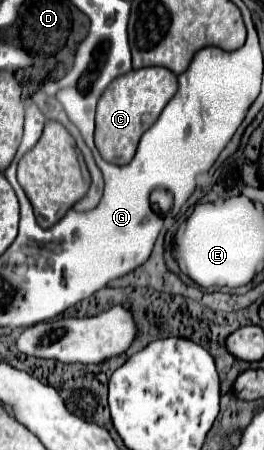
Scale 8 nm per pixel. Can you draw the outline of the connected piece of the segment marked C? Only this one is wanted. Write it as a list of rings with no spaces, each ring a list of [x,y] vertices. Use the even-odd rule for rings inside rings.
[[[140,68],[116,78],[102,94],[96,110],[96,148],[106,162],[128,164],[138,148],[140,136],[158,120],[164,106],[178,90],[176,74],[168,68]]]

